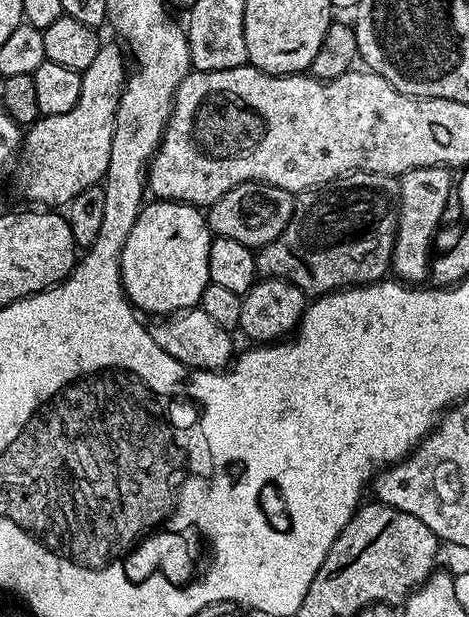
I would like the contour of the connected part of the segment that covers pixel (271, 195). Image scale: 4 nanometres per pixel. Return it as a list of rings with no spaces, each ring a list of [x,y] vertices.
[[[248,180],[223,194],[207,209],[209,231],[213,236],[235,238],[235,242],[243,242],[243,246],[259,250],[271,243],[287,226],[293,213],[294,193],[283,190],[279,186],[264,184],[258,180]]]

